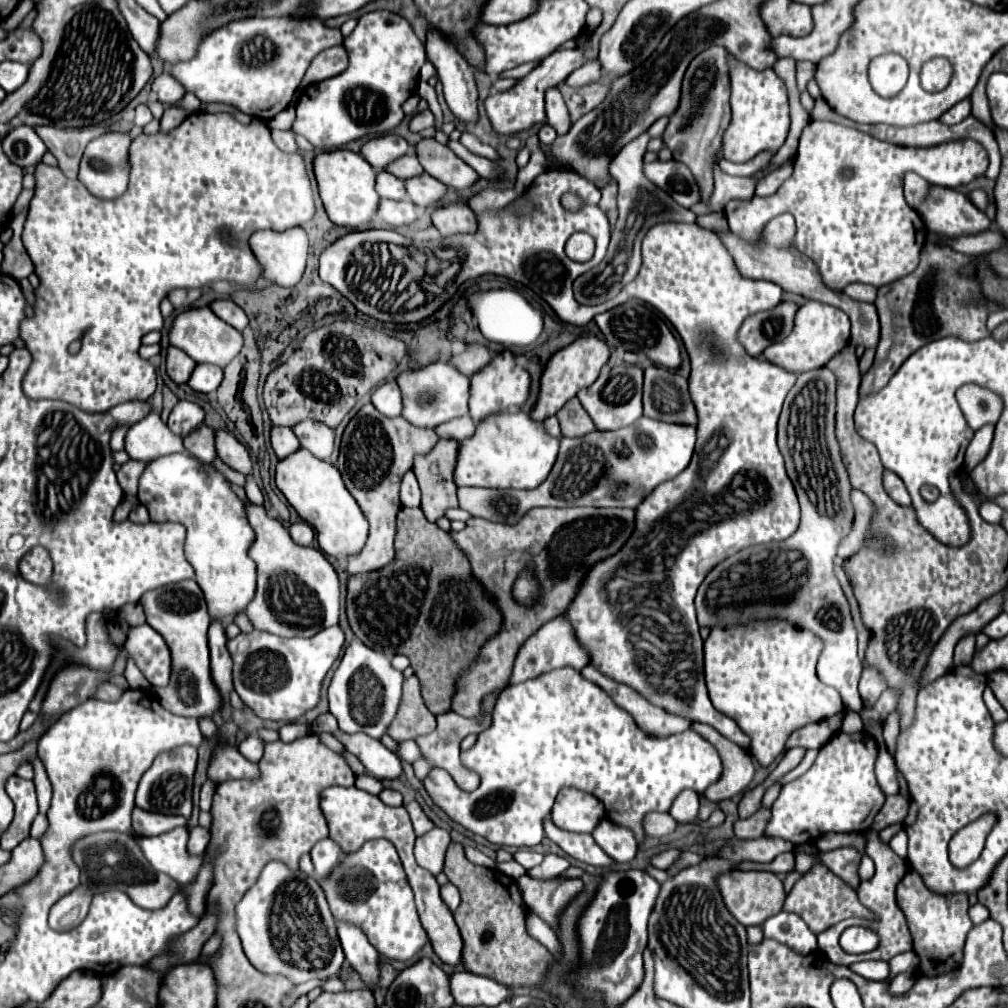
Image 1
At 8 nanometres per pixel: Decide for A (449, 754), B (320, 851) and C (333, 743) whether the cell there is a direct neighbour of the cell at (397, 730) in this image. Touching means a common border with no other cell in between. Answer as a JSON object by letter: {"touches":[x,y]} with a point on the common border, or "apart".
{"A":{"touches":[431,731]},"B":"apart","C":"apart"}

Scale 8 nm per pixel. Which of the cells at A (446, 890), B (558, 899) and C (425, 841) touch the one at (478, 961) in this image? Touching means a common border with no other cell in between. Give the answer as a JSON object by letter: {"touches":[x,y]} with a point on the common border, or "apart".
{"A":{"touches":[459,893]},"B":{"touches":[521,895]},"C":{"touches":[444,856]}}

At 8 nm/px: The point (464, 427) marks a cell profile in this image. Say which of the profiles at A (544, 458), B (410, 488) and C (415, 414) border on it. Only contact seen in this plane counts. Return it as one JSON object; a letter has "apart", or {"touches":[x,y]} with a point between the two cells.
{"A":{"touches":[471,435]},"B":"apart","C":{"touches":[450,420]}}

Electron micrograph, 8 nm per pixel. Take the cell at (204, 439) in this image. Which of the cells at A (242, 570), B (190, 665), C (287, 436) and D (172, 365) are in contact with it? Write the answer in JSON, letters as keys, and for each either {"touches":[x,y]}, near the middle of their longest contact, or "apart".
{"A":{"touches":[201,461]},"B":"apart","C":"apart","D":"apart"}

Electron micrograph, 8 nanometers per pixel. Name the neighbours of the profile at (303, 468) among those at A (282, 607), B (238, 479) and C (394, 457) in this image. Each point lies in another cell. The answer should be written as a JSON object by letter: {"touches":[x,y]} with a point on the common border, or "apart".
{"A":{"touches":[324,553]},"B":"apart","C":{"touches":[361,512]}}

